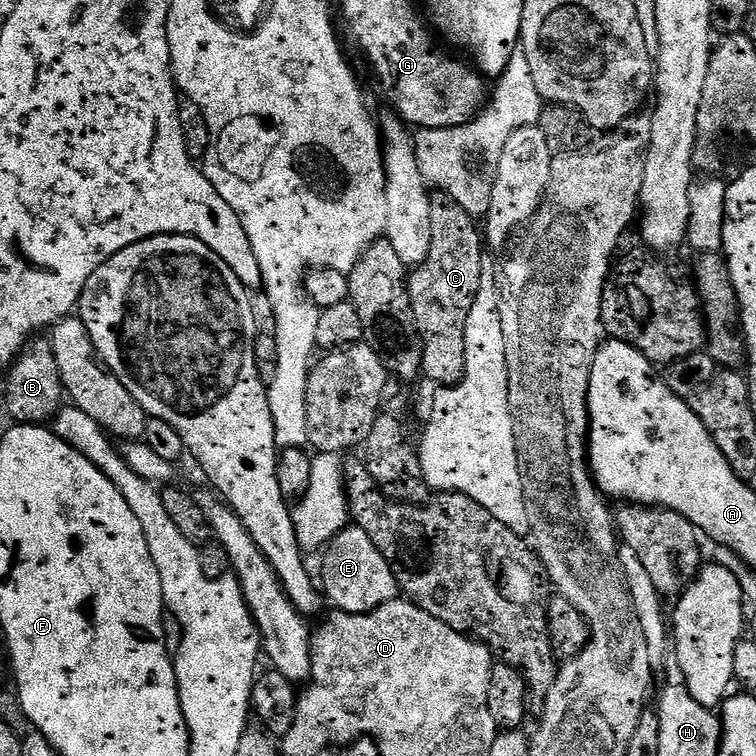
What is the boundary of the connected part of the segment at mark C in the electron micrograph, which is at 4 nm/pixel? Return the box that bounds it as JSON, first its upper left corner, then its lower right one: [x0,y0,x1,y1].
[408,194,486,386]

